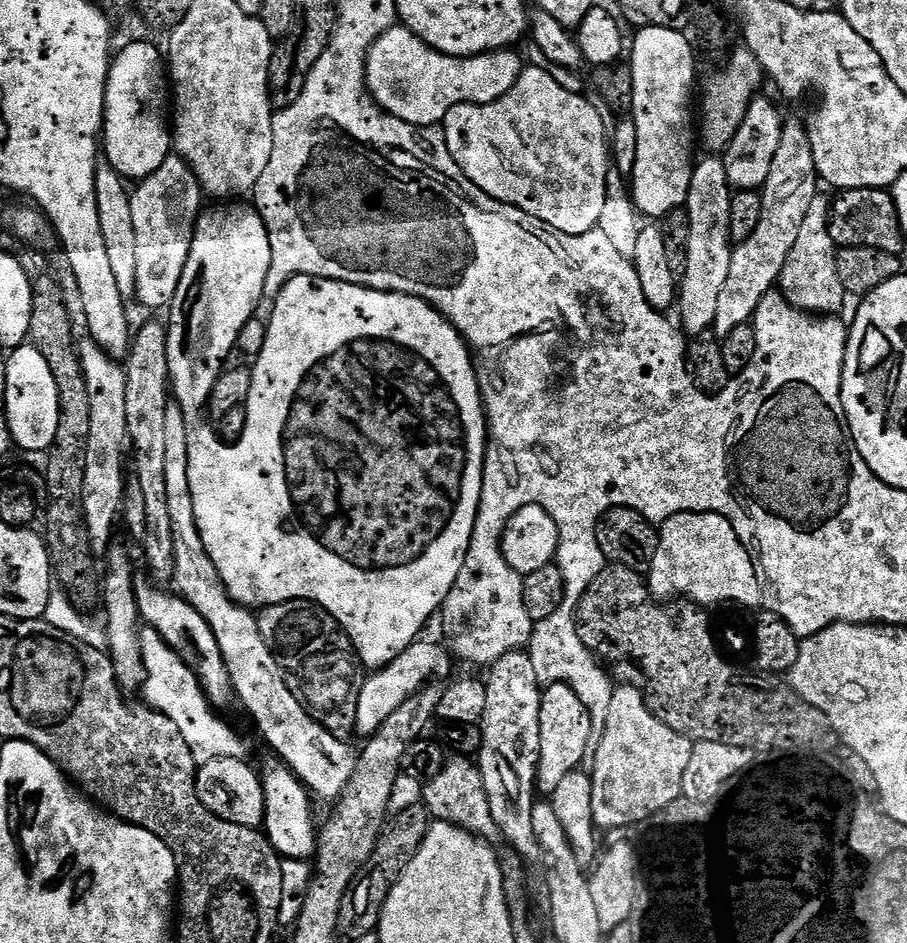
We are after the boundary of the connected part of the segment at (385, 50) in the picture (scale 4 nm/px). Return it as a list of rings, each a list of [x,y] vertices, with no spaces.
[[[393,26],[386,30],[374,42],[374,46],[368,51],[366,62],[366,74],[364,79],[368,81],[368,90],[381,112],[402,118],[402,122],[410,122],[419,128],[436,126],[444,119],[444,115],[459,104],[485,104],[494,102],[514,86],[522,71],[520,56],[516,50],[501,50],[499,52],[483,52],[481,56],[444,56],[441,52],[434,51],[426,42],[422,42],[409,28]]]

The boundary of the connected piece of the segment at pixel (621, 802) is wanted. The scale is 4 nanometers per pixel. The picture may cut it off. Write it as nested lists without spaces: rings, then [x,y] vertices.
[[[624,685],[613,687],[610,698],[610,714],[606,714],[606,730],[598,738],[591,757],[592,768],[592,823],[597,829],[628,828],[631,824],[643,825],[654,814],[666,810],[670,802],[681,799],[682,778],[686,778],[686,766],[690,762],[693,741],[683,732],[670,730],[666,722],[657,718],[644,700],[639,687]]]

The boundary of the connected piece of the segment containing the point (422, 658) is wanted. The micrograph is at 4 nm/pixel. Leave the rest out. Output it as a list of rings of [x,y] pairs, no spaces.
[[[417,639],[415,644],[402,650],[402,654],[398,654],[398,658],[394,658],[394,662],[373,671],[365,679],[362,690],[358,694],[355,730],[357,737],[367,738],[374,735],[378,726],[382,726],[382,722],[386,722],[386,718],[390,718],[390,714],[394,714],[394,710],[398,710],[398,706],[402,706],[415,692],[419,692],[429,682],[435,681],[432,680],[435,676],[444,676],[451,670],[453,657],[447,652],[448,657],[438,645],[431,644],[430,641],[424,639]]]

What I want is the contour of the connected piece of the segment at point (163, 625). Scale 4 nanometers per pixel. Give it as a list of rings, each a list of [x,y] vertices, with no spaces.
[[[137,579],[135,585],[136,605],[140,611],[141,621],[156,631],[187,662],[199,680],[200,687],[204,689],[208,703],[217,710],[224,710],[228,703],[233,703],[234,693],[226,662],[222,658],[222,650],[218,650],[218,642],[206,618],[202,618],[202,614],[198,614],[198,610],[194,610],[194,606],[190,606],[183,596],[171,591],[168,593],[168,590],[157,586],[151,579]]]

